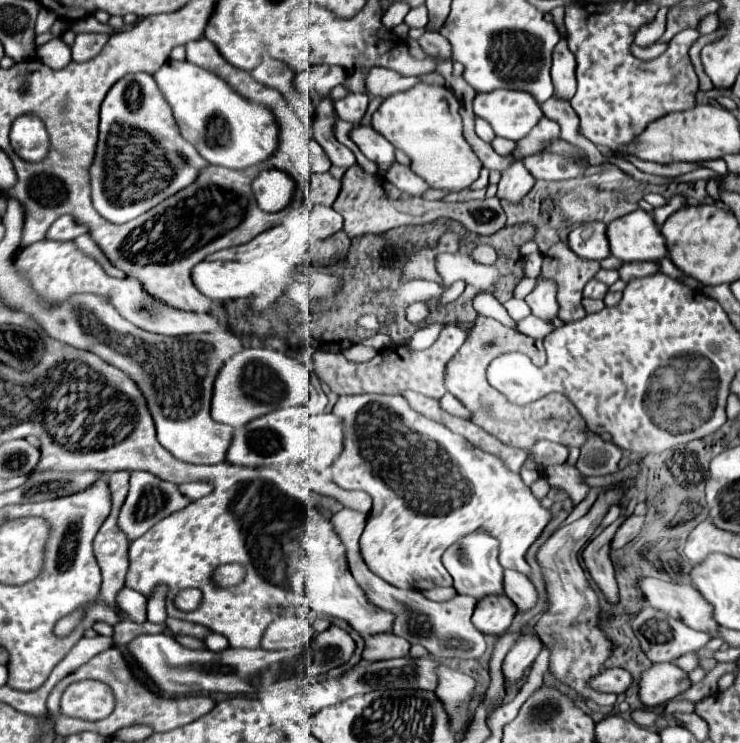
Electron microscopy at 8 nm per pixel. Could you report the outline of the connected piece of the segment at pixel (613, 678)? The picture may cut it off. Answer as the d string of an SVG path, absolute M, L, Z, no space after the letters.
M610 668L610 670L602 670L594 680L592 686L600 692L614 692L614 694L622 694L628 690L628 686L632 684L632 674L624 668Z

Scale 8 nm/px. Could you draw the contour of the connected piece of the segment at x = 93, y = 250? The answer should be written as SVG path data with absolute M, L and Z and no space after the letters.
M88 234L78 236L78 238L74 240L74 244L76 244L76 248L78 248L82 254L94 258L94 260L96 260L104 270L106 270L106 274L110 274L112 278L124 278L124 276L126 276L124 272L120 272L116 266L112 266L112 264L108 262L108 258L104 256L104 252L98 248L98 244L96 244Z

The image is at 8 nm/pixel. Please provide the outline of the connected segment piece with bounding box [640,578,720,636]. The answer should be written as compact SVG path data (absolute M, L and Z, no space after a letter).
M642 578L640 590L650 606L686 622L694 630L716 636L720 626L718 622L714 622L712 606L704 602L702 594L698 594L694 586L664 582L658 578Z

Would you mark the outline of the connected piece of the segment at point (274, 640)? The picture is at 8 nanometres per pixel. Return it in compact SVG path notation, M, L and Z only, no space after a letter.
M280 616L266 628L262 636L262 648L284 650L294 646L308 646L312 638L314 638L314 630L306 618Z

